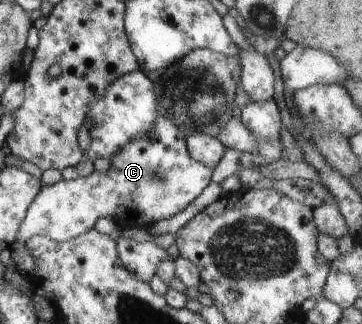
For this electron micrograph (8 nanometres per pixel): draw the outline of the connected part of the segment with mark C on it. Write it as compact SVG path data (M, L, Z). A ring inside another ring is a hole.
M158 116L150 131L131 139L114 156L109 157L110 168L106 173L94 170L88 176L79 176L73 180L62 179L55 184L43 185L28 206L16 240L25 243L31 237L46 236L57 242L68 241L94 228L100 217L113 219L120 226L149 229L157 221L174 217L184 211L208 187L213 172L212 168L190 155L184 132L169 117Z

